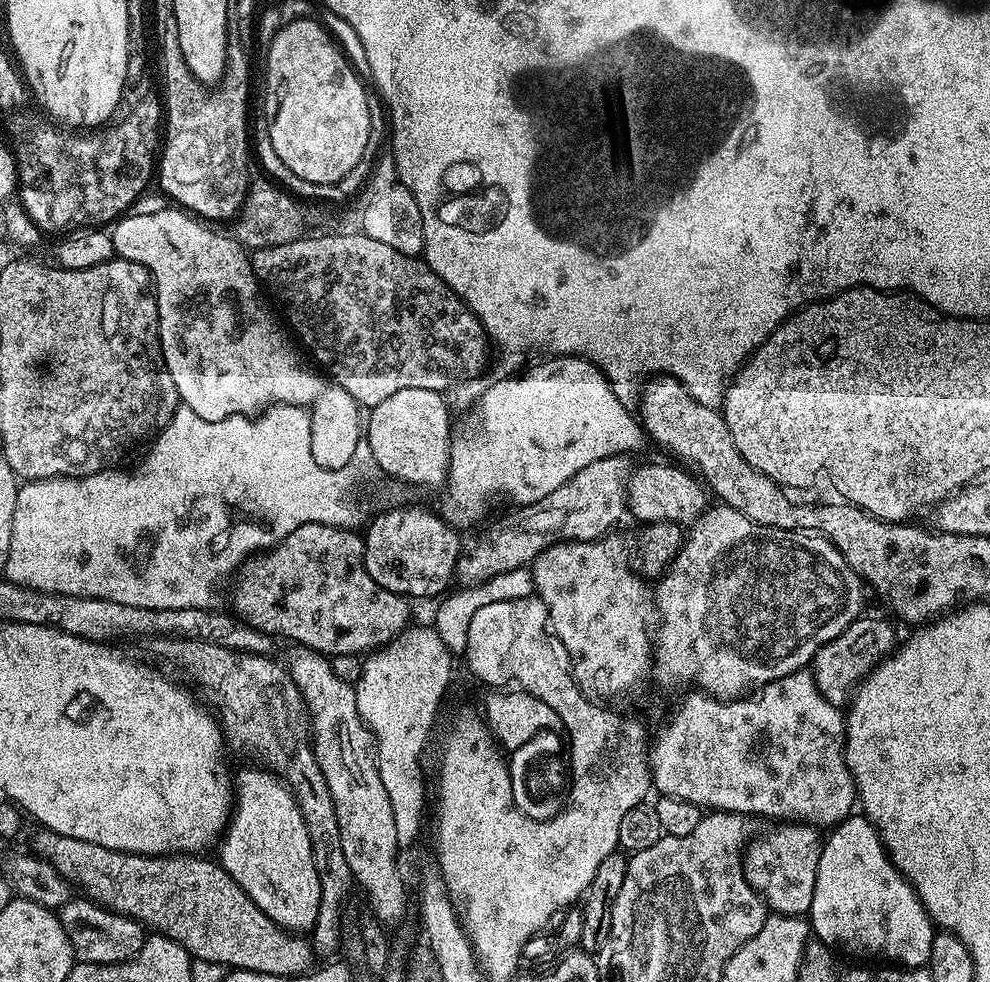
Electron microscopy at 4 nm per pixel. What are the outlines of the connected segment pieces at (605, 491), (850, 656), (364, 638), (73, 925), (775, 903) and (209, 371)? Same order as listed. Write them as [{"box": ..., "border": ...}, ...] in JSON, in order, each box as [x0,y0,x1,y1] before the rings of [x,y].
[{"box":[455,454,634,588],"border":[[[628,454],[618,456],[607,456],[598,462],[590,462],[590,466],[582,466],[574,478],[570,478],[554,494],[546,494],[536,504],[526,504],[515,509],[509,520],[484,532],[472,545],[465,547],[460,554],[460,560],[456,564],[455,579],[465,588],[477,587],[486,583],[498,574],[512,571],[515,568],[527,568],[532,561],[542,554],[545,548],[552,544],[559,544],[562,540],[598,540],[602,536],[609,535],[612,528],[628,512],[628,478],[634,471],[633,457]]]},{"box":[810,614,897,709],"border":[[[868,614],[861,615],[838,638],[826,642],[812,657],[810,671],[818,690],[833,706],[843,709],[865,676],[897,647],[896,632],[884,620],[875,620]]]},{"box":[232,524,412,658],"border":[[[325,524],[298,526],[298,530],[294,530],[294,534],[287,536],[281,544],[275,544],[273,548],[267,549],[263,554],[257,555],[251,562],[245,563],[243,567],[239,569],[235,580],[236,585],[232,588],[232,604],[236,607],[234,612],[239,619],[243,620],[251,627],[257,628],[258,631],[268,633],[268,635],[273,638],[289,636],[290,639],[297,640],[295,643],[299,645],[299,647],[313,648],[315,652],[321,652],[323,656],[329,658],[337,658],[336,656],[356,656],[359,652],[371,654],[375,652],[376,649],[392,643],[405,628],[409,627],[411,621],[408,620],[412,616],[411,610],[408,609],[409,601],[403,596],[396,595],[395,592],[380,588],[378,582],[374,582],[374,578],[370,578],[370,574],[366,574],[364,537],[359,531],[351,528],[335,528],[334,526],[326,526]]]},{"box":[58,898,146,964],"border":[[[87,898],[68,900],[58,909],[58,915],[76,952],[77,961],[86,964],[127,964],[140,953],[146,939],[144,925],[101,908]]]},{"box":[744,822,822,916],"border":[[[784,822],[772,827],[776,828],[770,829],[765,836],[757,835],[747,845],[744,873],[752,888],[764,897],[765,904],[775,915],[804,916],[810,910],[814,898],[814,878],[818,878],[818,858],[822,845],[821,833],[813,825],[799,822]]]},{"box":[110,206,362,472],"border":[[[176,206],[138,217],[125,214],[110,228],[116,256],[140,264],[152,275],[160,319],[160,349],[166,370],[174,378],[174,386],[178,386],[181,405],[207,420],[259,414],[274,404],[307,408],[312,422],[310,446],[314,462],[331,472],[349,467],[356,451],[362,448],[361,405],[327,375],[312,372],[313,365],[302,355],[297,341],[282,327],[277,313],[268,309],[269,301],[252,271],[252,261],[244,245],[212,228],[215,227]]]}]

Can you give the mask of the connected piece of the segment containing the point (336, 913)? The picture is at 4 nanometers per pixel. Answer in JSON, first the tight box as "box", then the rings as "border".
{"box":[151,638,354,957],"border":[[[156,638],[151,644],[158,659],[192,676],[201,694],[220,707],[222,732],[227,743],[249,752],[257,765],[279,776],[291,790],[310,834],[322,886],[322,902],[316,925],[310,929],[310,943],[317,957],[335,957],[332,955],[344,944],[344,903],[352,888],[354,892],[354,881],[346,854],[342,852],[334,798],[330,798],[330,786],[326,786],[326,778],[322,778],[322,766],[318,766],[318,758],[312,749],[312,720],[308,716],[308,706],[292,680],[291,671],[285,665],[283,668],[271,655],[240,652],[210,641]]]}

